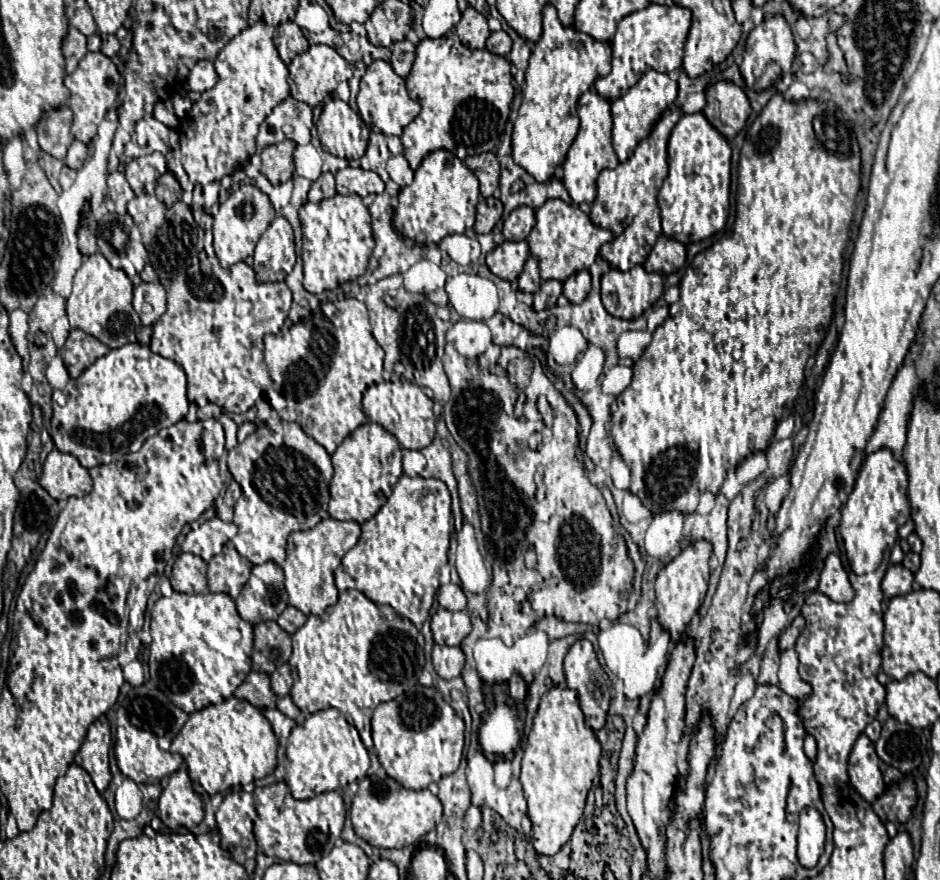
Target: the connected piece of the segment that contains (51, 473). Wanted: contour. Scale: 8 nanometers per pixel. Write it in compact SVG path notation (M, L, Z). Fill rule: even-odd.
M54 448L42 466L40 486L54 500L66 500L70 496L86 496L92 490L92 478L76 456Z

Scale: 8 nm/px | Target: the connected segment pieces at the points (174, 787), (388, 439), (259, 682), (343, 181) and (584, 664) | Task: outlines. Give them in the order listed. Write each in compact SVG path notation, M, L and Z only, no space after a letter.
M184 766L170 776L168 786L162 790L158 816L171 831L180 826L192 828L204 820L202 800L194 792Z
M376 422L358 426L332 454L334 476L330 480L330 516L336 520L370 520L392 494L392 486L402 474L402 448L398 440Z
M250 672L246 680L236 688L236 698L248 700L256 708L274 708L276 694L270 688L270 678L264 672Z
M342 168L336 172L336 192L340 194L358 194L366 198L368 194L384 192L384 182L376 172L362 168Z
M582 638L568 650L568 654L564 658L564 676L566 676L568 688L576 690L578 696L580 696L580 708L582 708L582 712L586 716L586 724L592 730L598 732L606 722L606 714L608 714L608 706L610 706L610 684L612 682L606 676L604 668L600 666L596 650L588 640Z

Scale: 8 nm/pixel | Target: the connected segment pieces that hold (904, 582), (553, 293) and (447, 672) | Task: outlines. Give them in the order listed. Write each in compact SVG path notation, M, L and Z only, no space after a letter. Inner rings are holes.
M890 564L884 578L882 578L882 592L884 598L890 600L894 596L906 594L912 590L912 582L914 582L914 574L904 568L902 564Z
M558 280L542 282L539 290L533 295L532 307L536 312L550 308L556 304L560 294L562 294L562 282L558 282Z
M434 644L432 652L432 664L438 676L450 680L460 676L464 668L464 652L458 646L438 646Z

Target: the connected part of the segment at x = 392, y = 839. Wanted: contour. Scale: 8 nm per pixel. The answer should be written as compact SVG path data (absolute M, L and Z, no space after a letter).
M370 776L360 782L360 788L352 800L350 818L354 832L376 848L404 848L428 834L442 818L442 804L428 788L414 792L402 788L392 778Z

